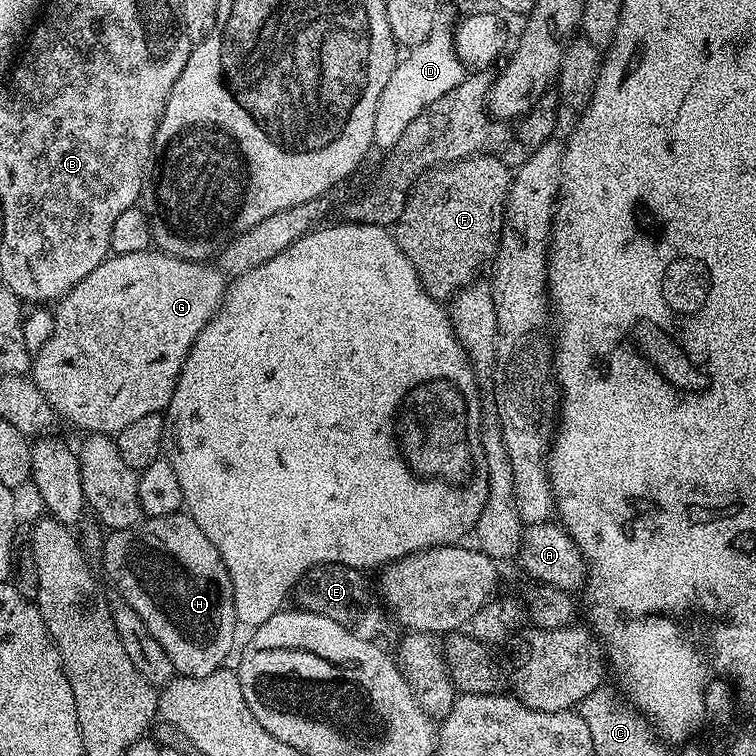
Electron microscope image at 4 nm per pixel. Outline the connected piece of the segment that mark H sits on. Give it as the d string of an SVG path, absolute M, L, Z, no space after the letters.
M149 516L141 519L135 528L109 531L104 542L103 560L104 572L116 587L115 595L125 600L134 614L146 622L146 630L158 638L158 646L166 650L173 669L179 675L206 678L206 674L214 674L225 667L227 660L224 659L231 654L232 639L238 631L230 574L218 550L214 550L214 542L202 534L191 516Z

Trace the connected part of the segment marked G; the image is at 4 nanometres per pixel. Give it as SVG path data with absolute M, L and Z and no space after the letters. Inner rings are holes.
M159 250L130 254L117 252L109 255L108 259L98 266L94 266L94 270L90 270L90 274L86 274L86 278L78 282L78 286L68 291L64 299L55 305L56 321L52 324L52 333L40 349L35 349L30 369L31 380L36 383L38 390L42 390L46 402L61 421L69 420L74 427L85 428L83 431L88 434L115 434L126 430L130 422L138 422L138 418L146 418L146 414L163 413L167 409L170 398L174 394L174 386L180 377L180 368L184 365L188 351L192 349L192 343L198 338L200 331L213 320L224 302L225 273L219 267L208 267L212 266L198 260L180 260L177 256L167 256Z

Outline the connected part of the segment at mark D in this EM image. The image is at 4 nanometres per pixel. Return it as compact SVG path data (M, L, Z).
M437 26L428 36L428 40L407 53L408 56L397 63L396 69L390 74L390 82L382 90L378 98L378 110L374 114L374 144L377 149L391 150L402 138L402 130L430 106L442 94L450 94L454 86L464 81L465 65L456 59L454 51L454 36L444 26Z

